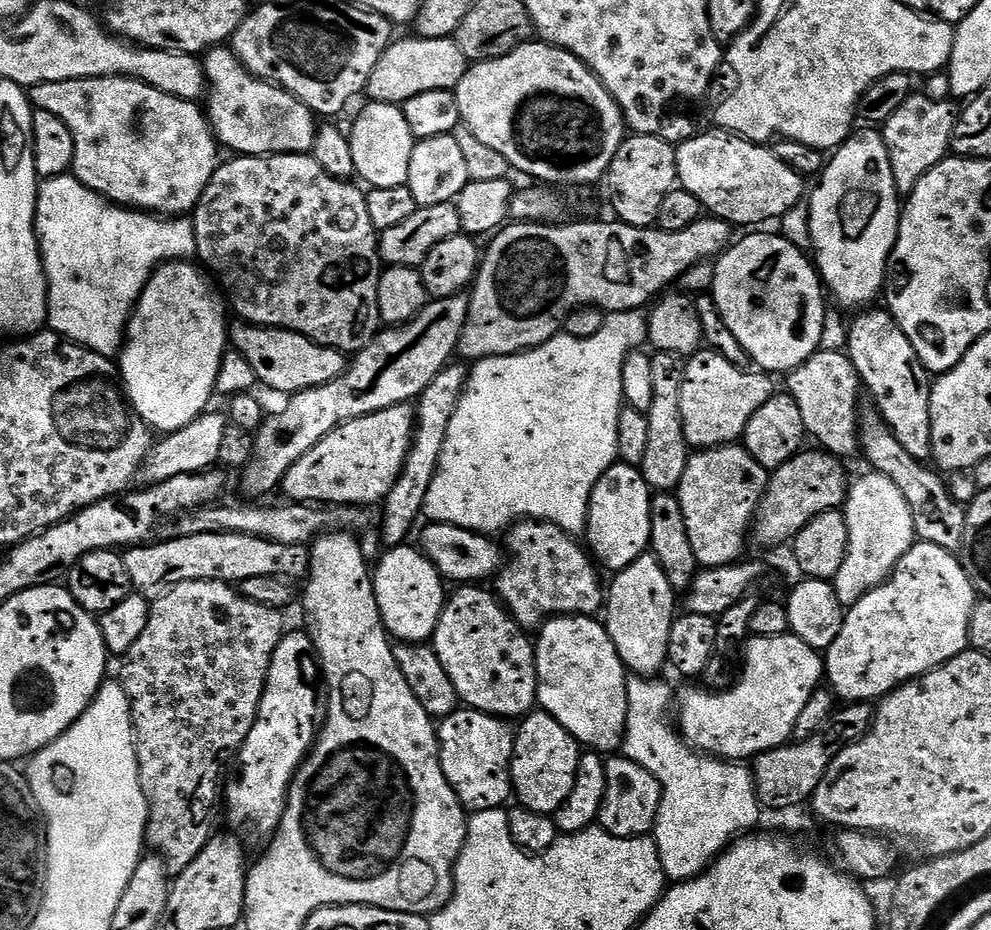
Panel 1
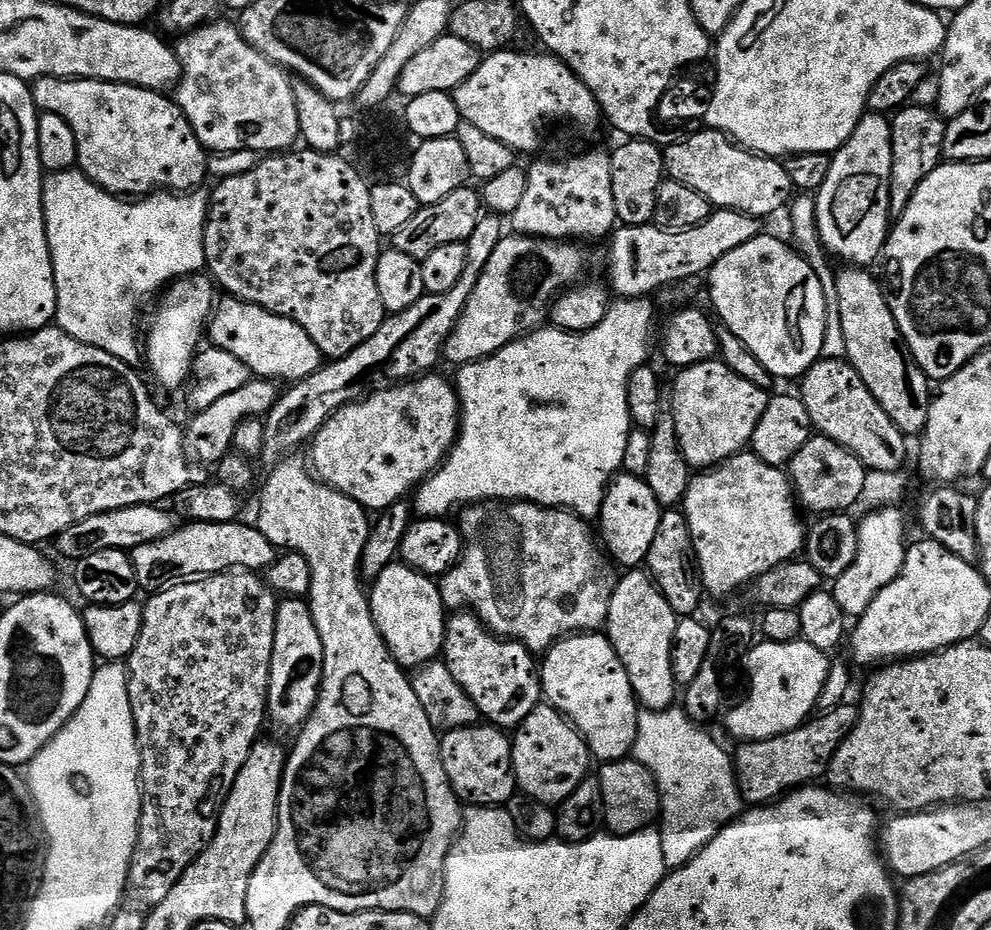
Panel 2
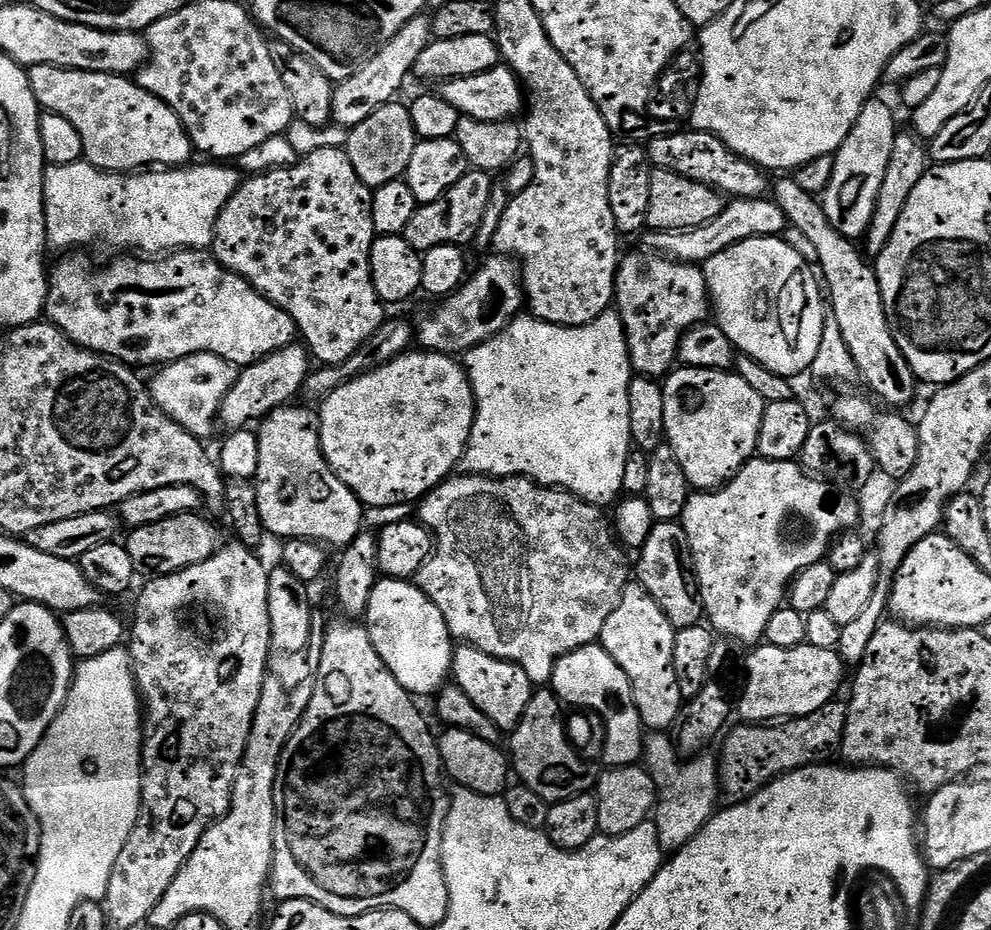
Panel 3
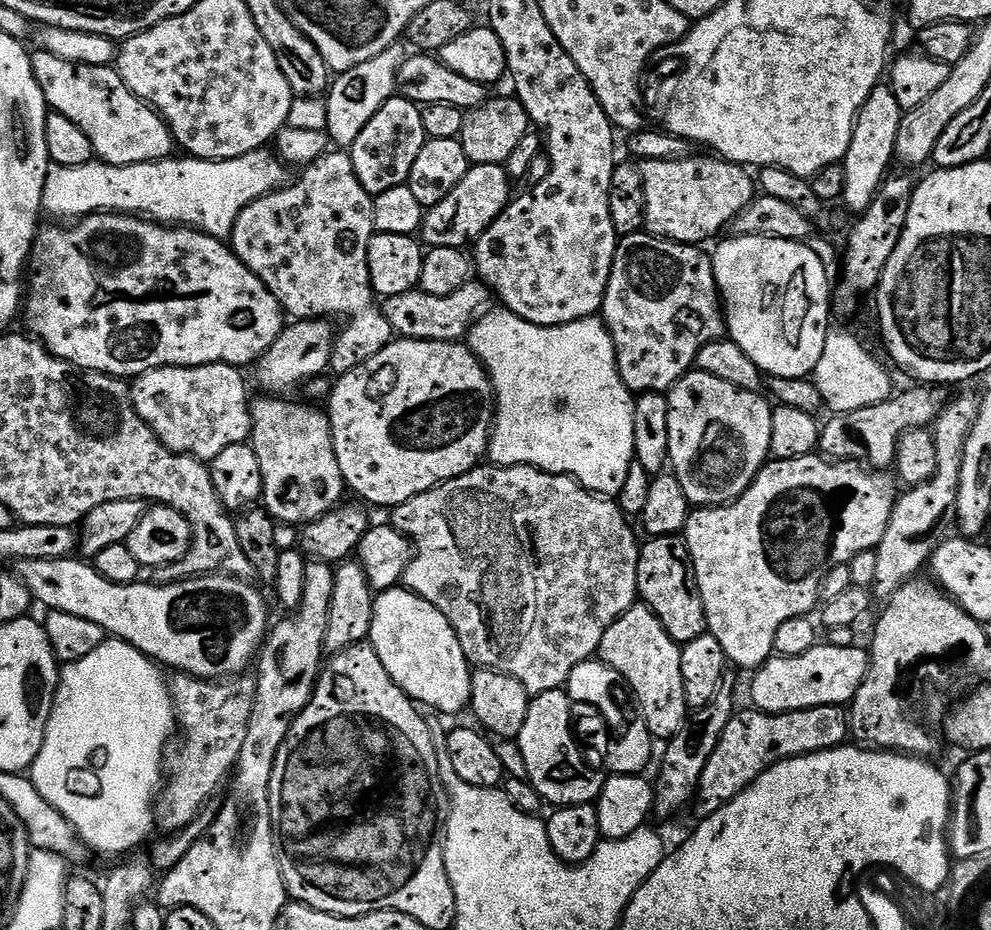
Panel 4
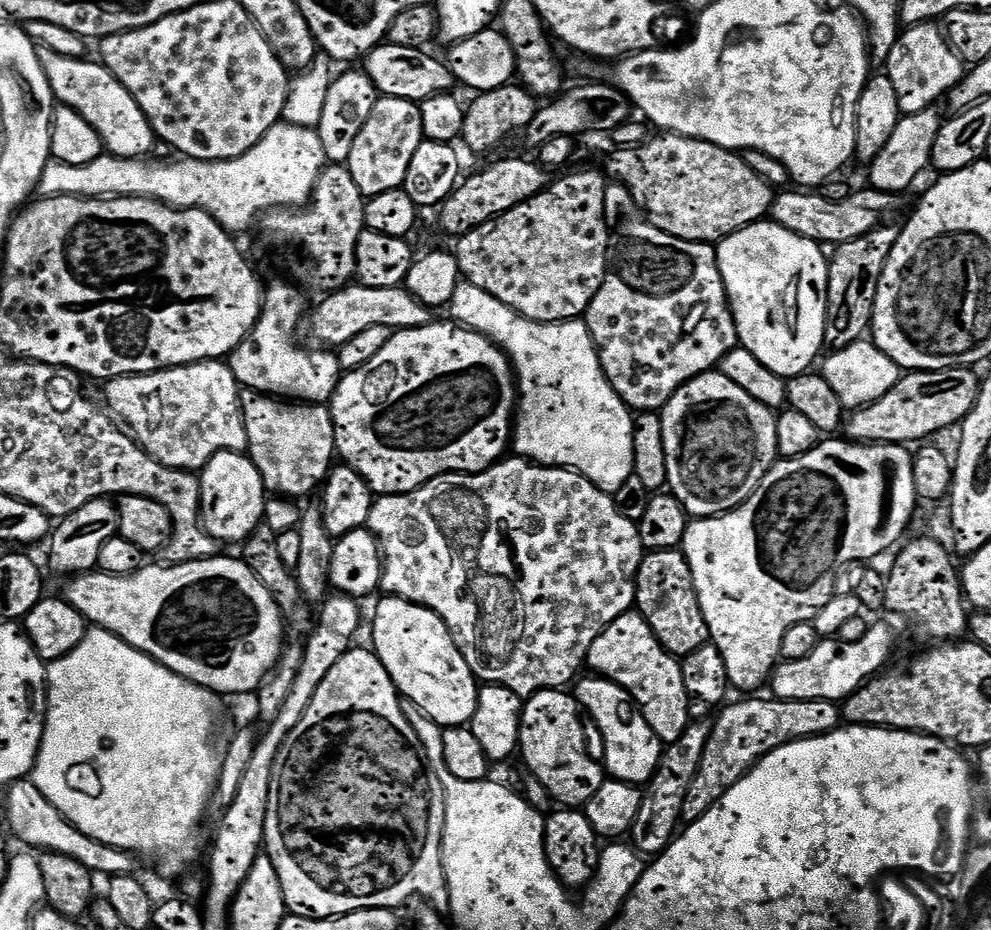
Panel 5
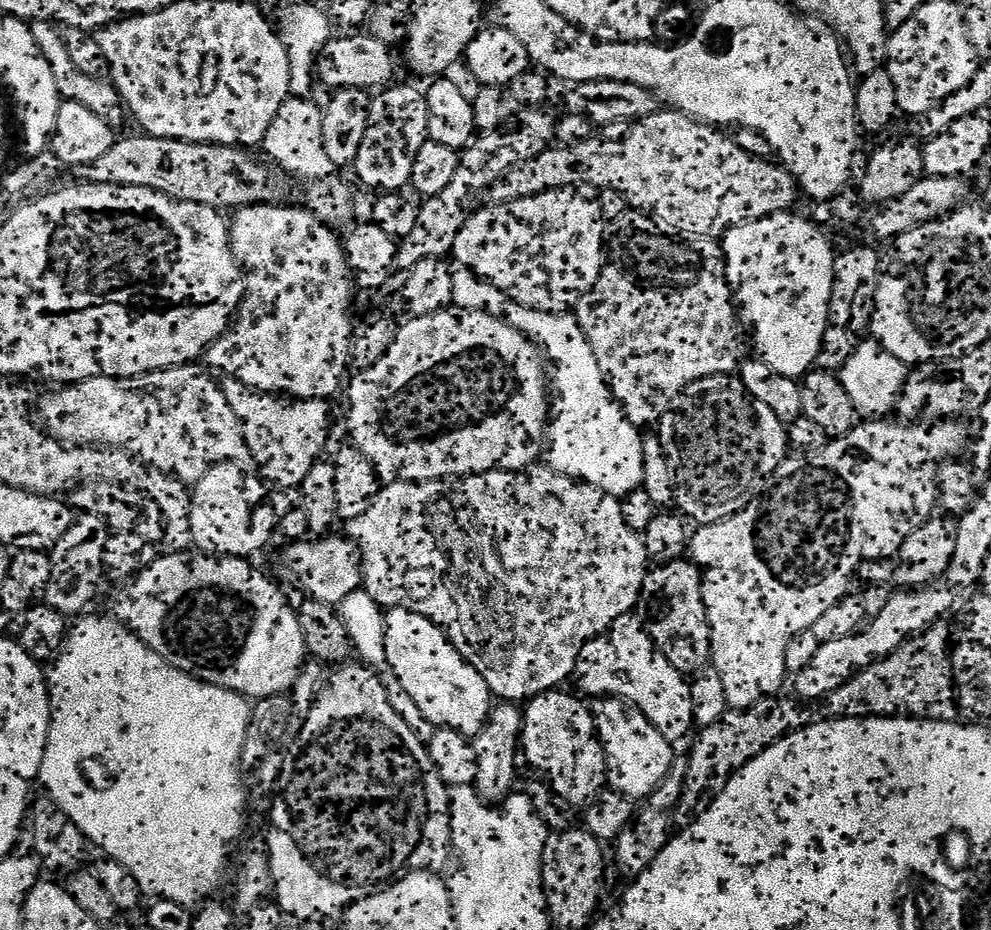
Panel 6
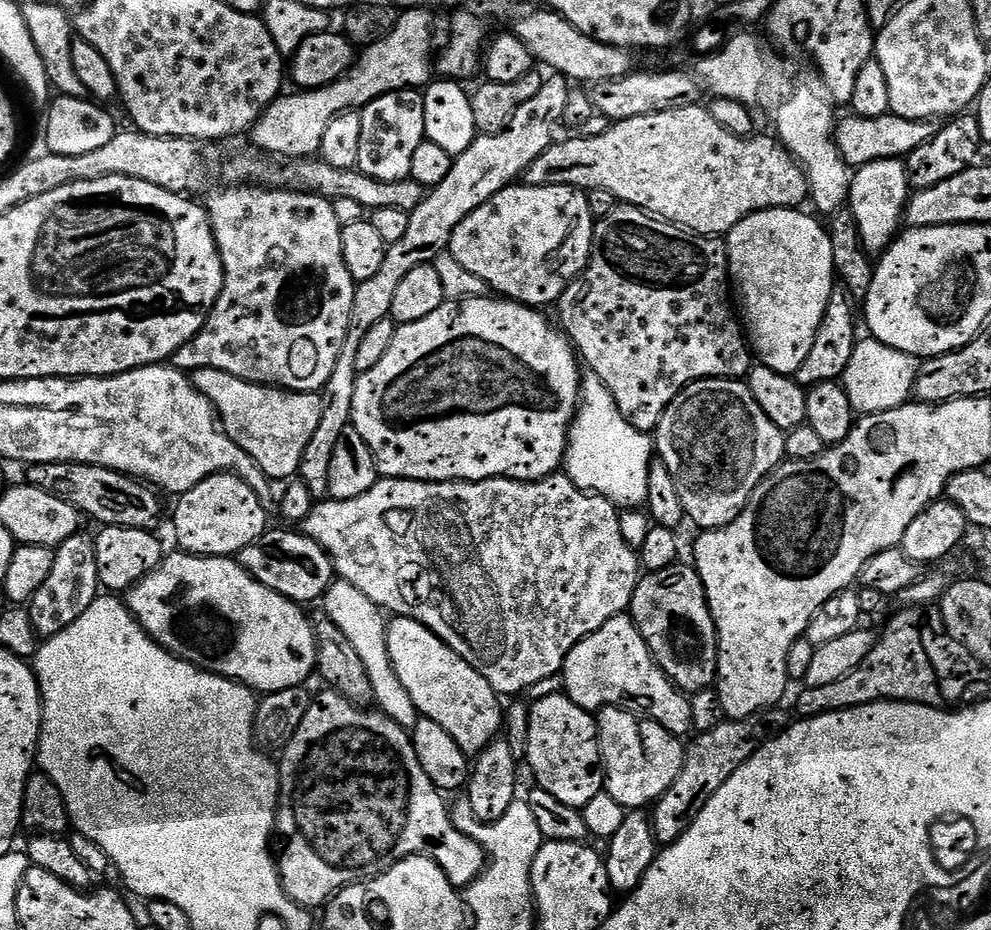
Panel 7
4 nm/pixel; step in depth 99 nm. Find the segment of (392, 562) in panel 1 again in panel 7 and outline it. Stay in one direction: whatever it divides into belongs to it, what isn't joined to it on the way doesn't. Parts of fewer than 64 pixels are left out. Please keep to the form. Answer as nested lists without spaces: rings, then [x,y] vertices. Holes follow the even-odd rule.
[[[396,616],[387,621],[388,649],[394,674],[406,686],[417,713],[425,720],[438,722],[458,746],[469,754],[479,754],[501,735],[506,712],[501,697],[442,638],[438,638],[422,622],[408,616]]]

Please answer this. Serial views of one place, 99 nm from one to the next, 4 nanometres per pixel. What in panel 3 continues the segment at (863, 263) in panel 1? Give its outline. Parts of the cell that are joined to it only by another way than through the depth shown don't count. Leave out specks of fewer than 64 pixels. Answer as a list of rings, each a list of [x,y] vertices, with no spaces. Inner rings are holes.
[[[879,98],[870,99],[862,106],[846,142],[842,142],[834,154],[834,178],[830,178],[822,203],[830,225],[848,240],[856,242],[867,237],[868,227],[874,218],[878,190],[882,190],[882,178],[886,178],[886,166],[890,166],[897,131],[896,116],[891,106]]]

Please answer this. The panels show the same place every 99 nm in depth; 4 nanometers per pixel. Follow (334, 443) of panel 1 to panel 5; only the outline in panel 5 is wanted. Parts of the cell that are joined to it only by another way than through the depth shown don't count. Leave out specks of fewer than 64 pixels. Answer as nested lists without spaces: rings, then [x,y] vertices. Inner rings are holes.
[[[433,322],[426,326],[393,331],[390,342],[386,342],[386,346],[382,346],[382,351],[375,358],[370,358],[366,366],[341,375],[340,385],[331,398],[330,407],[332,421],[336,427],[336,451],[339,459],[355,469],[356,473],[372,487],[377,497],[413,492],[426,482],[444,476],[448,472],[485,472],[492,465],[501,463],[505,459],[504,451],[509,451],[514,431],[514,417],[518,411],[518,381],[514,375],[512,361],[504,349],[483,332],[455,322],[447,323]]]

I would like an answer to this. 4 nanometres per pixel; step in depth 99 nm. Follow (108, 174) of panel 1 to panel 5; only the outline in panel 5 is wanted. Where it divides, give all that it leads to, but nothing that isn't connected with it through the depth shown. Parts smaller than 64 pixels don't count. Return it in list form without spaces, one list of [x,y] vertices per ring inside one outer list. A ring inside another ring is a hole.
[[[40,48],[40,61],[42,70],[50,82],[53,97],[63,107],[73,108],[94,130],[98,130],[98,138],[102,138],[105,149],[113,156],[120,156],[124,160],[144,158],[149,155],[155,144],[158,144],[156,132],[150,126],[142,106],[134,102],[134,94],[110,74],[103,63],[91,64],[91,59],[75,60],[62,58],[62,54],[54,54],[54,50]]]

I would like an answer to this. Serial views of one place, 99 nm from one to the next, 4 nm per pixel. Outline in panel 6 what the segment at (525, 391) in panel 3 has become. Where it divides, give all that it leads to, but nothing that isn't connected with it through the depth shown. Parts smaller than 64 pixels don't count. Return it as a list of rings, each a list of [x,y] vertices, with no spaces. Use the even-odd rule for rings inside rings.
[[[459,266],[452,268],[452,304],[458,308],[468,308],[471,312],[485,312],[514,326],[514,330],[527,336],[546,357],[550,365],[550,419],[546,425],[547,467],[617,498],[622,498],[643,485],[644,441],[641,429],[635,428],[624,418],[624,412],[613,398],[602,370],[598,370],[598,358],[594,358],[594,350],[590,350],[590,342],[586,342],[586,334],[582,334],[582,326],[578,326],[575,315],[568,312],[530,310],[502,294],[498,286],[480,280],[470,270]]]

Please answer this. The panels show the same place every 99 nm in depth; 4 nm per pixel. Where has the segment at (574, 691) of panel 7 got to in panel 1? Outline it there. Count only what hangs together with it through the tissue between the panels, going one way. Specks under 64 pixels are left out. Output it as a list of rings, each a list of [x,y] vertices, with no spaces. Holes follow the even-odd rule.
[[[651,554],[642,555],[634,562],[630,562],[626,570],[615,573],[611,579],[612,585],[607,585],[606,588],[606,613],[608,612],[606,627],[614,642],[614,650],[618,650],[620,661],[624,663],[629,673],[649,678],[655,677],[668,664],[670,630],[678,615],[678,609],[676,609],[678,593],[670,586],[670,578],[666,578],[666,570],[662,570],[658,558]]]

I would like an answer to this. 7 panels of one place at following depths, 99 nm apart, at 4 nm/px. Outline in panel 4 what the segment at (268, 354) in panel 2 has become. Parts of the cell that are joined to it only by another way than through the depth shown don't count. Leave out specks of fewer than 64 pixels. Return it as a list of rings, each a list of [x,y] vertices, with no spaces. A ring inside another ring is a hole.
[[[95,212],[92,216],[81,216],[79,220],[69,223],[67,226],[56,226],[60,228],[41,227],[36,234],[36,241],[32,243],[32,254],[28,257],[26,265],[26,295],[22,300],[22,320],[24,316],[24,324],[29,333],[35,339],[39,340],[52,355],[62,358],[66,362],[76,364],[80,368],[89,368],[95,372],[105,372],[108,376],[117,378],[135,378],[149,372],[155,368],[197,368],[203,364],[231,364],[233,366],[255,365],[256,361],[264,355],[264,352],[280,337],[280,331],[286,326],[286,316],[282,311],[279,302],[274,298],[274,294],[270,294],[270,290],[266,290],[266,286],[260,279],[252,273],[248,267],[243,264],[233,254],[231,247],[225,241],[207,236],[204,232],[198,231],[197,228],[185,228],[183,226],[169,226],[167,224],[158,224],[154,220],[149,220],[143,216],[127,216],[124,212]]]

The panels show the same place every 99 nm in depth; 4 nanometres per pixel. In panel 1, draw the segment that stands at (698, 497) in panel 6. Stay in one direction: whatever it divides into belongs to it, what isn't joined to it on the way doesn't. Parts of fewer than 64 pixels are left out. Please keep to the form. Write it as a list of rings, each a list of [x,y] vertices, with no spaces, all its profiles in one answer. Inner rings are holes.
[[[701,350],[687,357],[682,382],[682,430],[689,449],[732,446],[743,437],[746,422],[754,418],[754,410],[774,395],[773,377],[760,370],[737,367],[713,350]]]

